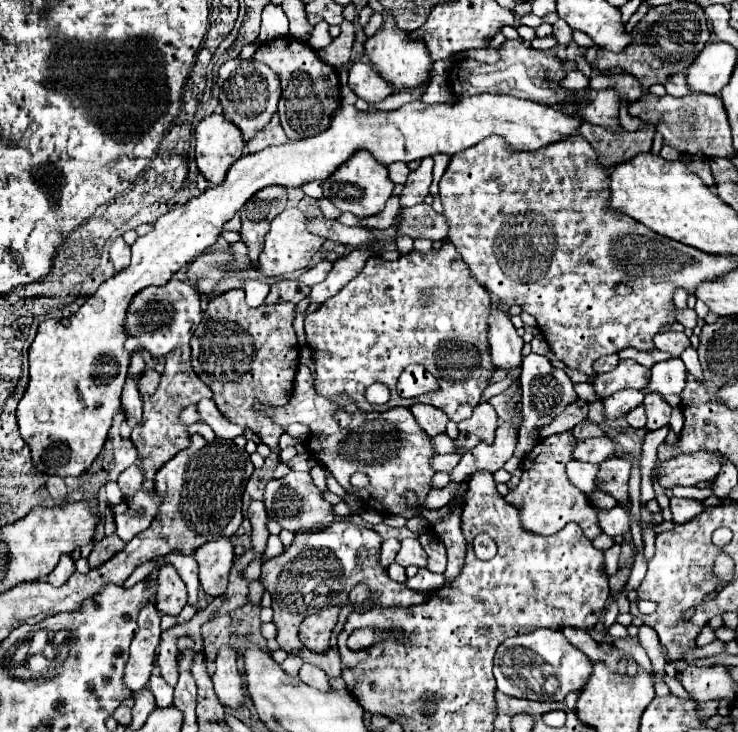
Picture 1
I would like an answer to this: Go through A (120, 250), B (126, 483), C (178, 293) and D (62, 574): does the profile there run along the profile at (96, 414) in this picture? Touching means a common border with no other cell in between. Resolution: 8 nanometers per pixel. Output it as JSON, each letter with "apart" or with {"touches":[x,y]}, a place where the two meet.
{"A":{"touches":[130,259]},"B":"apart","C":{"touches":[133,298]},"D":"apart"}

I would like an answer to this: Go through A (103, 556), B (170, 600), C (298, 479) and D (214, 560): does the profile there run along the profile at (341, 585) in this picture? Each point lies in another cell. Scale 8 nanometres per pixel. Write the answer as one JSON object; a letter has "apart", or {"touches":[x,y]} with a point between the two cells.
{"A":"apart","B":"apart","C":{"touches":[315,530]},"D":"apart"}

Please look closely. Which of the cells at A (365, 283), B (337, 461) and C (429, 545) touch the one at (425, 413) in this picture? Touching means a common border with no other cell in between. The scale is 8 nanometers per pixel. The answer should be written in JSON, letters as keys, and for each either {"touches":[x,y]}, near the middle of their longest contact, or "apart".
{"A":{"touches":[433,407]},"B":{"touches":[417,423]},"C":"apart"}

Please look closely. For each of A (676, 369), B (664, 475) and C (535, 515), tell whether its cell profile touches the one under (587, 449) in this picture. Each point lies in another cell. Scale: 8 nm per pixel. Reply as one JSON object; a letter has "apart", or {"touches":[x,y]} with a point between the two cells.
{"A":"apart","B":"apart","C":{"touches":[572,448]}}

